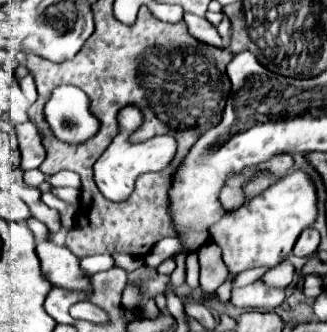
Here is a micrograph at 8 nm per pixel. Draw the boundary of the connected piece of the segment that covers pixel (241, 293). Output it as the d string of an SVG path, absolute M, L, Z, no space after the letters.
M257 279L255 283L249 283L245 287L235 287L231 291L231 303L235 307L243 307L243 309L271 311L271 309L279 307L283 303L283 299L285 299L283 289L271 287L261 279Z

